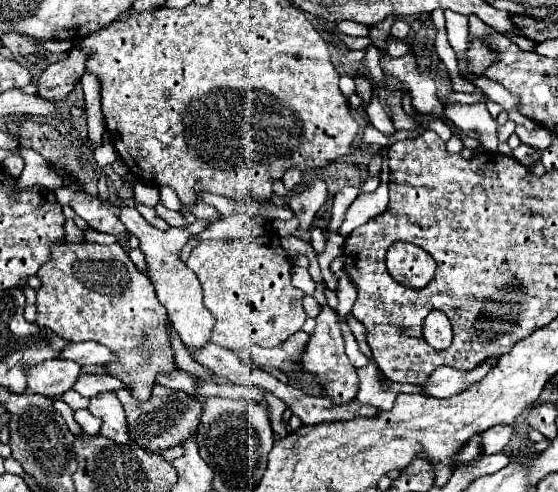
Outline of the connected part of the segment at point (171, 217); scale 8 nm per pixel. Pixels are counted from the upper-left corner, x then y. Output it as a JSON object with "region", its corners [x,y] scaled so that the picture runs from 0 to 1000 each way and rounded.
{"region":[[[290,413],[280,417],[280,433],[283,433],[283,437],[287,437],[301,457],[308,457],[308,461],[333,461],[333,457],[337,457],[333,445],[330,445],[323,433],[297,425]]]}

